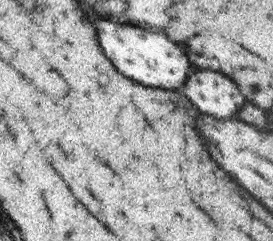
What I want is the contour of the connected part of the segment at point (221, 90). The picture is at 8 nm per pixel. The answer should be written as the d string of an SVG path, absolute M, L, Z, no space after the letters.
M192 71L180 93L198 109L199 113L206 113L218 119L237 117L244 99L234 87L234 83L214 71Z

